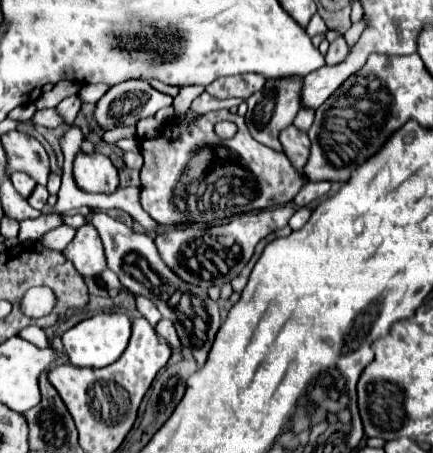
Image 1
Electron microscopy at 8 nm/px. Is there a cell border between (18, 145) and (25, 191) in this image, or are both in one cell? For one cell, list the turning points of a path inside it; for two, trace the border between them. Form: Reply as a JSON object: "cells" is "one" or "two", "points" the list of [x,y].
{"cells":"two","points":[[10,177],[15,172],[24,172],[25,174],[28,174],[38,185]]}

